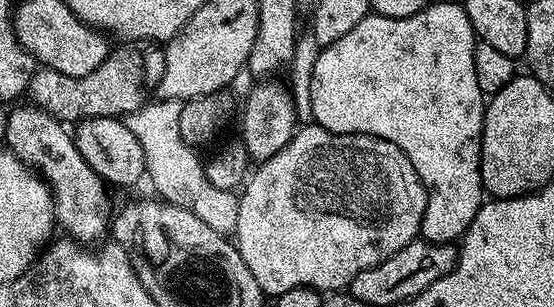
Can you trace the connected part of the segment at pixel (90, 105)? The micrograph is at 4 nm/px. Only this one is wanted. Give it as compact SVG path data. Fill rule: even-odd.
M127 43L110 55L88 75L63 75L40 68L34 73L27 93L30 100L62 123L78 122L95 116L124 117L145 103L143 97L143 53L141 45Z

